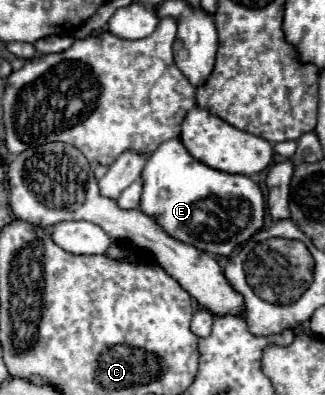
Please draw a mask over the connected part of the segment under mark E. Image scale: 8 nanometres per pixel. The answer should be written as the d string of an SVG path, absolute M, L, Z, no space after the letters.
M178 138L160 144L160 148L156 148L156 152L152 152L146 158L146 166L142 170L140 180L142 180L140 210L146 216L154 218L156 224L164 232L168 232L168 236L184 244L192 244L194 248L200 248L202 252L230 256L238 246L250 240L252 234L256 234L264 224L264 198L258 184L254 184L248 176L226 174L194 160Z

